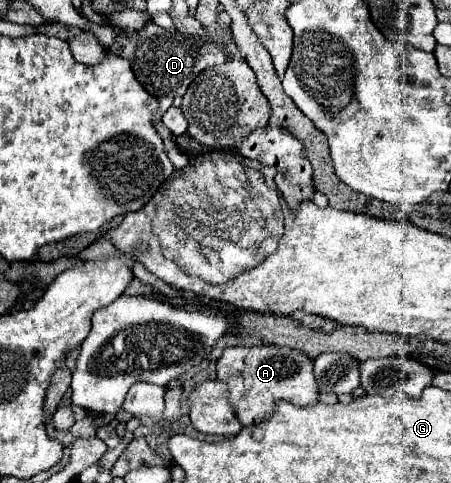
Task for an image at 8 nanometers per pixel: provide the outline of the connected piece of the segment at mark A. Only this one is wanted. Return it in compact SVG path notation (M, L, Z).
M228 347L216 363L216 375L228 387L228 399L242 425L258 423L272 415L274 401L284 399L306 407L318 401L318 387L312 373L312 359L288 347Z

